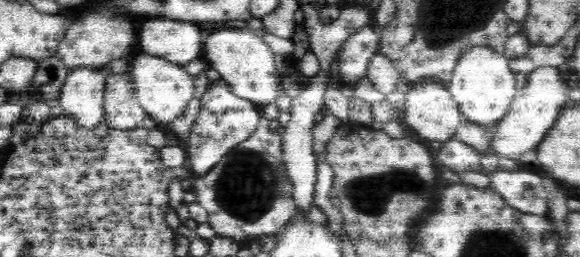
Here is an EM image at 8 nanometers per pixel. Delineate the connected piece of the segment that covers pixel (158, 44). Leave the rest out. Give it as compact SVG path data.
M151 19L143 25L139 25L141 31L138 35L138 45L141 51L149 53L155 57L171 61L171 63L179 63L180 66L187 66L195 59L202 59L204 53L205 33L201 33L201 29L193 23L185 23L185 21L173 19Z

